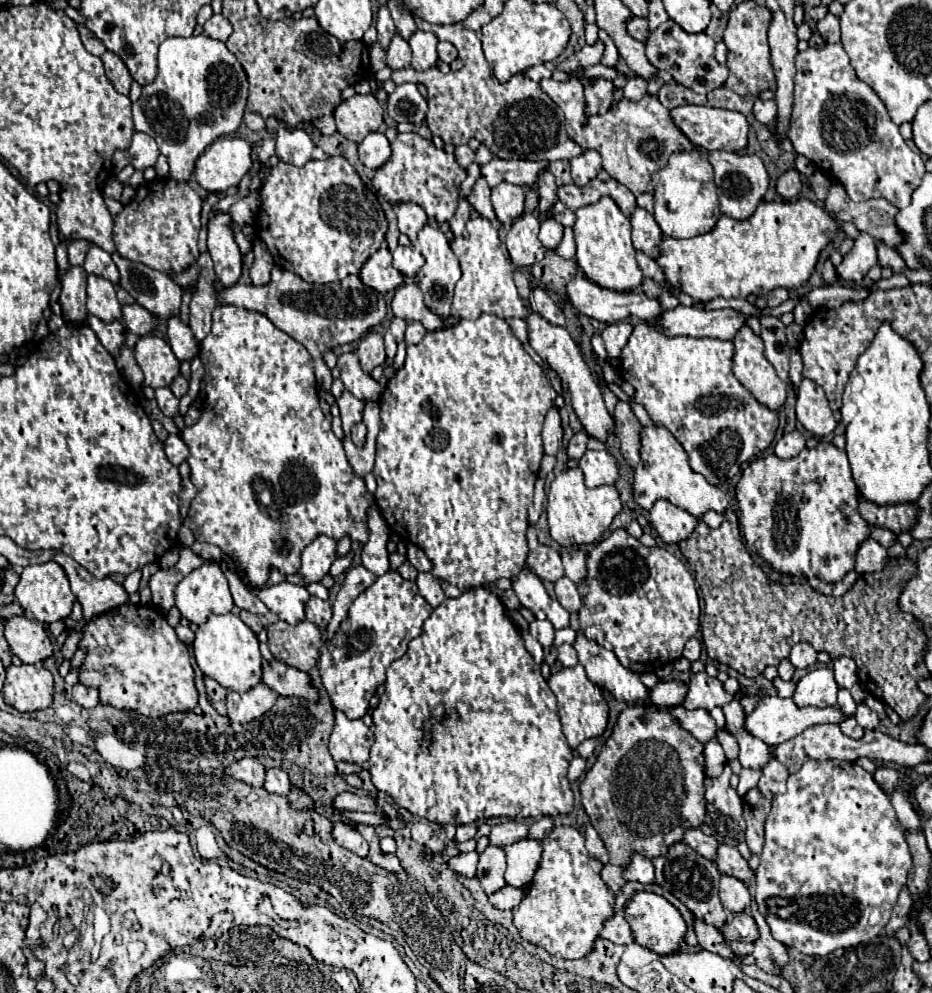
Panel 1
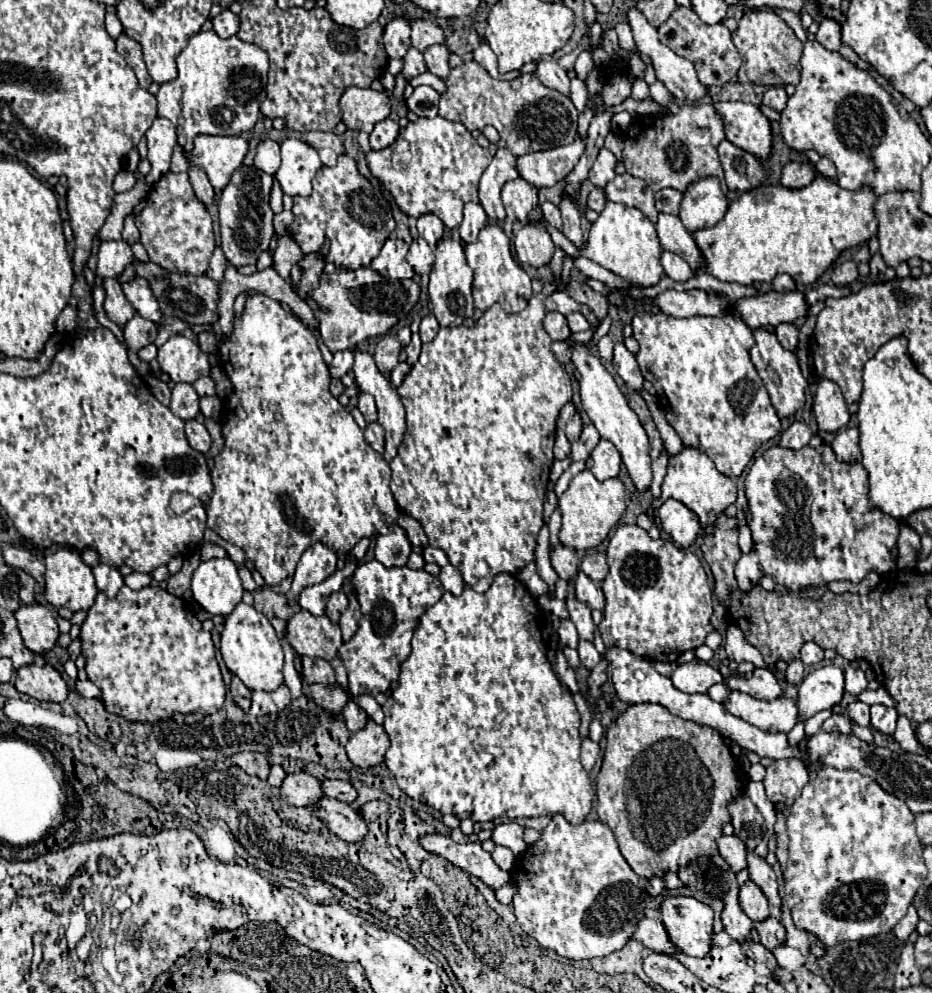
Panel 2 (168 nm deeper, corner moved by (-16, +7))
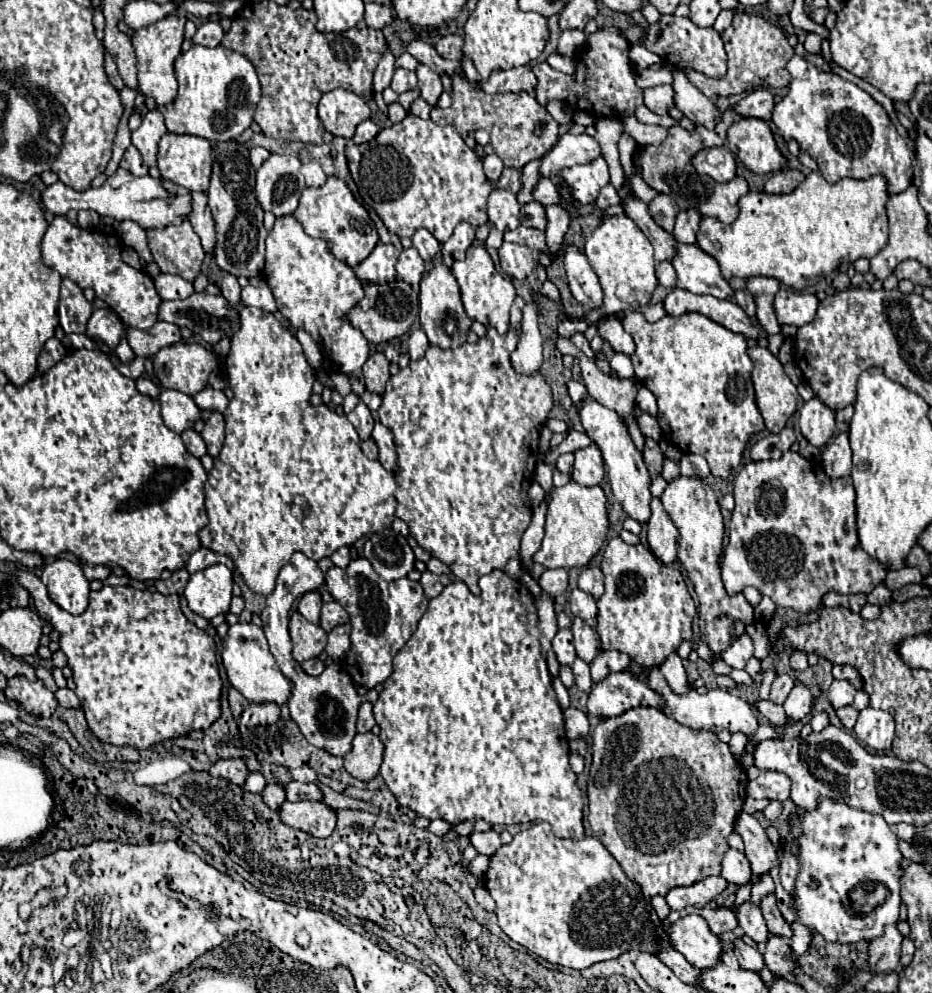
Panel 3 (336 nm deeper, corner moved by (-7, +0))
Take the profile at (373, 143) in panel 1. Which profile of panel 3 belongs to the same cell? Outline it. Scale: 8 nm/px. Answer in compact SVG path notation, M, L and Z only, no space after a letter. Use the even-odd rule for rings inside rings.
M367 119L367 121L359 123L359 127L357 127L355 135L353 135L353 143L357 143L357 145L361 145L361 143L367 143L367 141L375 139L379 131L381 131L381 129L379 129L379 127L377 127L377 125L375 125L371 119Z

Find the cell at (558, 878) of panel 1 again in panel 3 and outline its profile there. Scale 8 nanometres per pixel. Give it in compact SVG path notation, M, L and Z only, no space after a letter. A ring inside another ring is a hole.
M537 821L527 831L517 833L509 845L503 845L491 857L491 867L485 875L487 889L497 903L495 913L499 917L499 927L515 943L553 965L587 969L593 963L615 959L629 949L641 949L655 955L659 947L671 947L667 931L649 899L643 897L641 887L627 879L619 863L611 859L611 853L595 837L559 839L553 835L549 823Z

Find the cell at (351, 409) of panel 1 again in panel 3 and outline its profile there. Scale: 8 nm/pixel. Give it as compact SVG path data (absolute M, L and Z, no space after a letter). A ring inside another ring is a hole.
M363 401L357 403L357 407L347 415L347 419L353 423L353 427L357 429L357 433L359 433L361 439L369 439L371 437L371 431L373 431L373 415L371 415L369 407Z

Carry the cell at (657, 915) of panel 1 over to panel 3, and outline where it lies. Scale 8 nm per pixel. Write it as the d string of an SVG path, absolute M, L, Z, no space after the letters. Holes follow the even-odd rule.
M685 915L669 925L669 941L673 949L685 955L685 959L697 967L707 969L719 961L721 941L711 933L707 921L701 915Z

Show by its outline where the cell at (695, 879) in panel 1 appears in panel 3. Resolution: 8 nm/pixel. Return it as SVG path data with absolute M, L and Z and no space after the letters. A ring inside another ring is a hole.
M735 939L733 951L735 951L735 957L737 957L737 961L739 961L739 965L741 965L743 969L749 969L749 971L759 973L759 971L765 967L763 955L761 955L757 949L749 947L743 939Z

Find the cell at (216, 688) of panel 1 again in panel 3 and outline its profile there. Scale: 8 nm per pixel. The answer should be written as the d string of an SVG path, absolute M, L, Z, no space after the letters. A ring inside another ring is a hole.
M229 689L229 705L231 705L231 713L233 713L233 717L235 719L239 719L241 717L241 713L243 713L243 709L247 707L247 699L237 691L237 689Z

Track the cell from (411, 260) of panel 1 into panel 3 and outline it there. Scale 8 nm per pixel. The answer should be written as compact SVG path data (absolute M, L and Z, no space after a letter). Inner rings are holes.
M415 247L403 249L403 253L397 259L397 273L401 275L401 279L409 285L419 285L423 271L425 271L425 263L421 255L415 251Z

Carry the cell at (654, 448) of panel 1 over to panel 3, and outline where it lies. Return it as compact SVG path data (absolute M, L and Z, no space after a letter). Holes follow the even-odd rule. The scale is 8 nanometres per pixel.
M683 477L669 481L661 503L673 523L677 525L681 533L681 545L677 559L687 569L689 579L695 585L695 593L699 597L699 627L701 627L701 641L705 641L715 653L723 653L735 639L729 635L733 621L751 623L755 619L753 607L745 601L745 597L739 593L735 597L729 597L725 593L723 581L721 581L721 569L719 569L719 555L721 555L721 541L723 541L723 517L717 503L717 497L713 489L703 483L699 477ZM725 613L725 619L719 619L719 615Z

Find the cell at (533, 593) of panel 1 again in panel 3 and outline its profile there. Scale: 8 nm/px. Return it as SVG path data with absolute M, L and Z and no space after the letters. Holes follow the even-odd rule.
M579 617L573 619L571 623L571 631L573 631L573 645L577 649L577 655L591 663L591 659L595 659L597 651L599 651L599 639L597 639L597 633Z

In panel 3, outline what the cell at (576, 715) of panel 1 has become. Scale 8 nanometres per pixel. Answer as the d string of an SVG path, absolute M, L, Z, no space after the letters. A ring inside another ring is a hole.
M601 651L591 663L591 679L593 683L603 681L611 671L625 671L629 667L629 657L619 651Z

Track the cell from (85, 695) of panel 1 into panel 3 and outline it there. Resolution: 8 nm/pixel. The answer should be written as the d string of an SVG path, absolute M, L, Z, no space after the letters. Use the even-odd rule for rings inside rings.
M59 689L57 693L55 693L55 697L57 697L57 701L59 701L59 705L61 707L81 707L81 701L79 701L79 697L71 691L71 689Z

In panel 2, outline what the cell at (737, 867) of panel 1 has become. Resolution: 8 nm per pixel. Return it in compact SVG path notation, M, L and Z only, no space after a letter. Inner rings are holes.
M748 850L748 870L750 870L750 880L760 886L760 890L766 894L768 902L776 908L782 906L780 894L778 894L778 880L772 868L768 868L768 862L758 858L752 850Z

